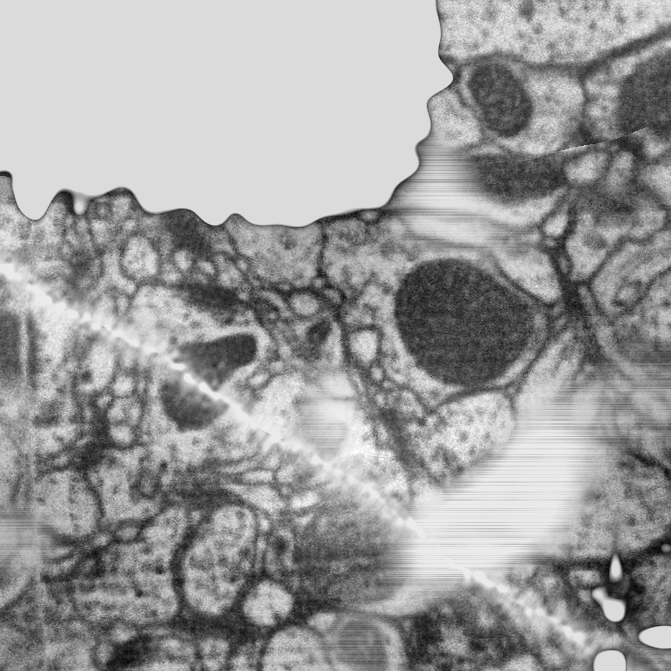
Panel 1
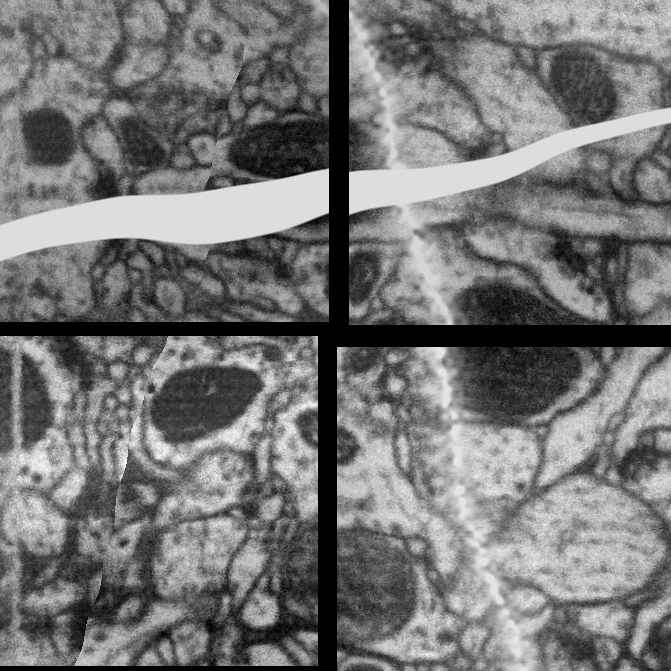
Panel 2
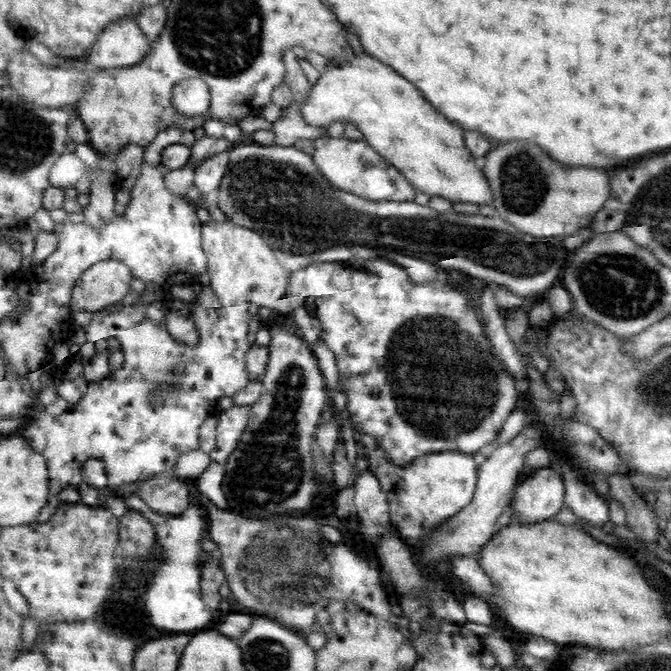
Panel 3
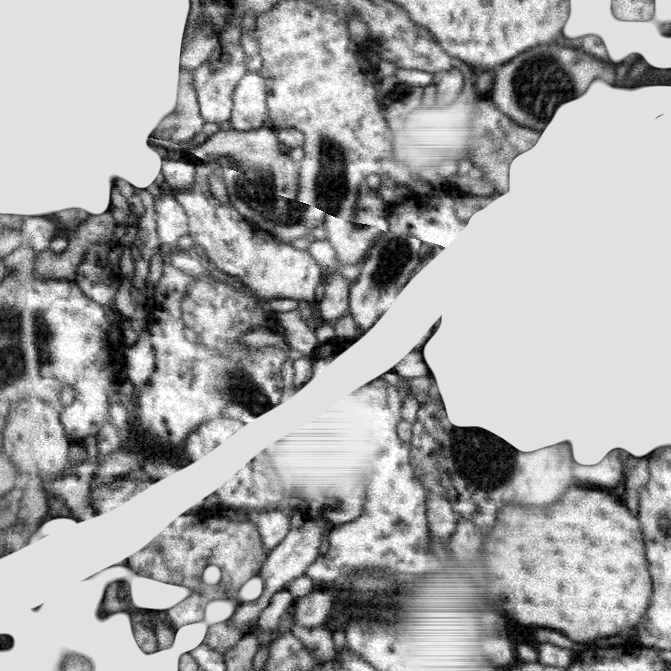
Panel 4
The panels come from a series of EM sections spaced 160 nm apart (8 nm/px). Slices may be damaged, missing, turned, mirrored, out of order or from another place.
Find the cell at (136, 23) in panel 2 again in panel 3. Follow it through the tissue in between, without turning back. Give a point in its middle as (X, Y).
(125, 44)

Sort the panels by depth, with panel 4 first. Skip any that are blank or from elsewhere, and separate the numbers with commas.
4, 2, 1, 3

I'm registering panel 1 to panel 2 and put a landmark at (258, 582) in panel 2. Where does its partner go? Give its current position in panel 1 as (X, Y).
(274, 570)

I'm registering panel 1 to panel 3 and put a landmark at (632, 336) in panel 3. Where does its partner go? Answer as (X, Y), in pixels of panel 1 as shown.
(639, 249)

